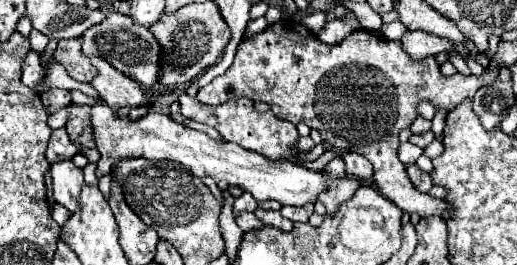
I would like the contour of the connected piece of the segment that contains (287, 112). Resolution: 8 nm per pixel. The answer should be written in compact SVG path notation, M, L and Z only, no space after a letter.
M280 20L272 26L268 26L264 32L252 36L250 40L242 40L234 64L222 74L216 76L208 86L198 90L198 100L202 104L224 104L230 98L238 96L248 96L252 100L264 100L270 104L272 112L282 118L290 120L292 124L304 122L310 128L320 130L324 142L334 148L334 150L344 150L344 152L358 152L366 156L372 166L374 166L374 186L390 198L396 206L400 206L408 214L418 214L420 218L426 216L446 216L454 210L454 206L448 200L434 198L430 194L418 192L414 184L410 184L410 178L406 174L406 166L398 160L398 134L400 130L408 128L412 120L416 118L416 102L418 100L430 100L434 106L452 110L456 104L460 104L464 98L472 98L480 86L486 86L494 82L498 72L484 72L480 76L464 76L464 74L454 74L454 76L442 76L440 66L436 64L434 56L428 56L426 60L414 62L408 58L408 54L402 50L400 42L382 42L374 32L368 30L356 30L352 32L346 40L340 44L328 46L314 38L306 26L294 20Z

